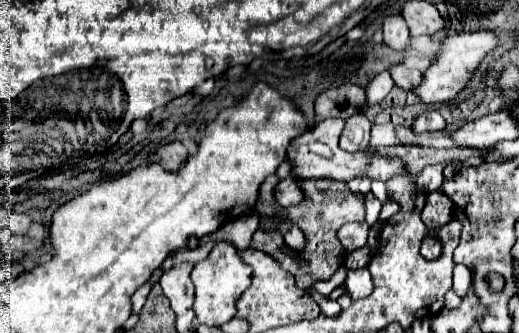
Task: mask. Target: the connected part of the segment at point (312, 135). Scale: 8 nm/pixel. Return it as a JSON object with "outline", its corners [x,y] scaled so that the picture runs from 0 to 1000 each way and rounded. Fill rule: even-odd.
{"outline":[[[636,351],[636,357],[609,369],[590,399],[582,399],[578,411],[570,411],[563,423],[566,435],[559,435],[555,477],[566,489],[566,526],[574,526],[582,538],[636,532],[636,538],[651,538],[663,550],[682,538],[682,532],[709,532],[713,544],[740,544],[740,550],[744,550],[744,538],[755,538],[759,526],[775,526],[782,538],[794,538],[790,514],[782,508],[782,489],[771,471],[728,465],[724,447],[697,447],[697,453],[682,453],[682,459],[655,447],[651,387],[655,387],[655,357]]]}

